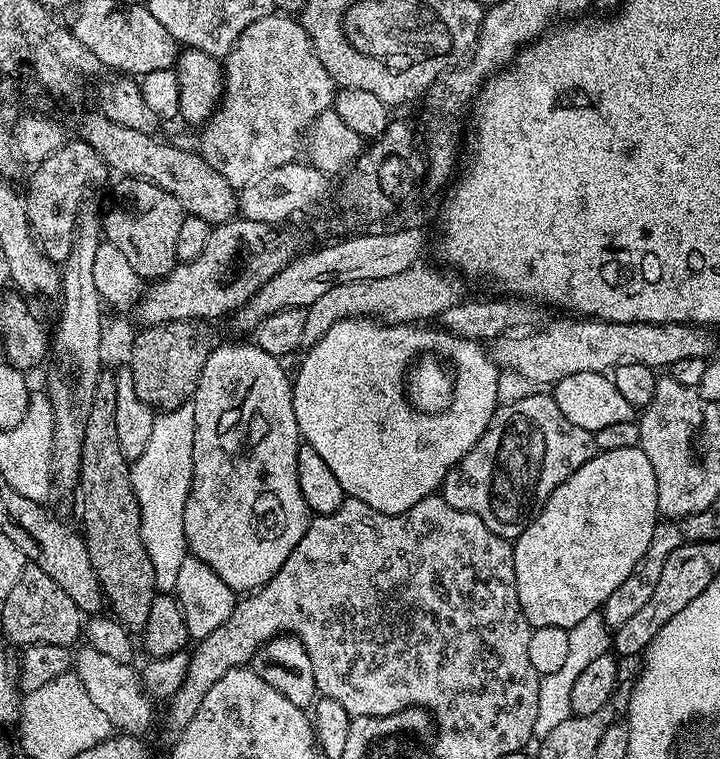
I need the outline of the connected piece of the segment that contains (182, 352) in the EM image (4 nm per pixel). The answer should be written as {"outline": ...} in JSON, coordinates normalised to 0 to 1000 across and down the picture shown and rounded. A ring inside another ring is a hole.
{"outline":[[[265,423],[210,428],[190,440],[181,461],[181,481],[188,518],[221,542],[244,539],[265,528],[272,518],[285,472],[292,461]]]}

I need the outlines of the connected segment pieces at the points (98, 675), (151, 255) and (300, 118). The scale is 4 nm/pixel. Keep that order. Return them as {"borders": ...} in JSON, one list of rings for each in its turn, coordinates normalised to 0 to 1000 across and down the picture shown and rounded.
{"borders":[[[[111,852],[103,859],[103,887],[125,917],[125,922],[147,941],[157,960],[172,967],[200,967],[211,954],[214,928],[194,904],[190,881],[183,875],[158,872],[156,867],[136,862],[136,856],[129,854]]],[[[190,232],[167,235],[163,238],[161,249],[156,253],[157,261],[161,262],[156,269],[156,281],[150,286],[144,285],[142,290],[143,315],[175,335],[176,344],[196,366],[206,372],[221,370],[238,361],[247,349],[244,325],[247,324],[247,302],[251,300],[258,283],[256,274],[247,266],[247,261],[242,261],[242,256],[225,250],[225,245],[214,240],[194,237]]],[[[374,18],[358,24],[358,29],[353,29],[347,34],[342,34],[342,40],[331,50],[326,61],[318,66],[315,74],[310,75],[308,88],[311,92],[311,119],[308,130],[294,150],[294,157],[276,170],[278,174],[278,195],[275,194],[275,204],[292,217],[297,224],[303,224],[303,229],[308,229],[308,235],[314,235],[314,240],[319,240],[322,246],[332,250],[344,242],[361,236],[375,224],[381,224],[386,219],[397,219],[407,215],[413,209],[414,202],[419,195],[419,177],[426,175],[433,167],[436,159],[443,155],[447,149],[463,141],[463,133],[467,130],[469,112],[461,100],[453,92],[453,87],[447,87],[447,82],[442,76],[442,71],[433,59],[433,51],[428,49],[428,40],[421,30],[400,18]]]]}

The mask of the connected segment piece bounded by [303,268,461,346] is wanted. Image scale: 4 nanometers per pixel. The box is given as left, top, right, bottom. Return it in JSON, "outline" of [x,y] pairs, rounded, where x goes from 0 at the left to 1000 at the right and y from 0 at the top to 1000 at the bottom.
{"outline":[[[571,353],[547,365],[465,374],[425,408],[421,432],[422,453],[432,456],[471,422],[521,416],[538,427],[583,427],[613,418],[638,399],[640,390],[626,366],[614,358]]]}

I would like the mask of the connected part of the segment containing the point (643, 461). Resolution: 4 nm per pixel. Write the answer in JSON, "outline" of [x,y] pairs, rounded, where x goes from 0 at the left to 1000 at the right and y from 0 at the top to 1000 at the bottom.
{"outline":[[[890,590],[829,596],[825,603],[819,603],[819,609],[814,609],[814,614],[803,614],[803,619],[797,619],[797,625],[792,625],[792,630],[786,630],[786,635],[781,635],[781,640],[775,640],[764,651],[763,659],[767,664],[757,661],[736,688],[736,693],[731,693],[731,698],[711,718],[714,762],[718,769],[719,793],[724,796],[722,810],[728,812],[733,826],[739,830],[756,826],[775,826],[785,830],[806,827],[810,817],[821,806],[832,808],[839,800],[842,788],[847,788],[847,783],[853,783],[853,777],[858,777],[858,772],[864,772],[864,767],[875,762],[878,752],[894,736],[897,725],[903,719],[903,709],[908,709],[908,693],[914,688],[911,673],[918,673],[919,669],[914,661],[914,635],[908,630],[908,614],[903,614],[903,603],[897,603]]]}

